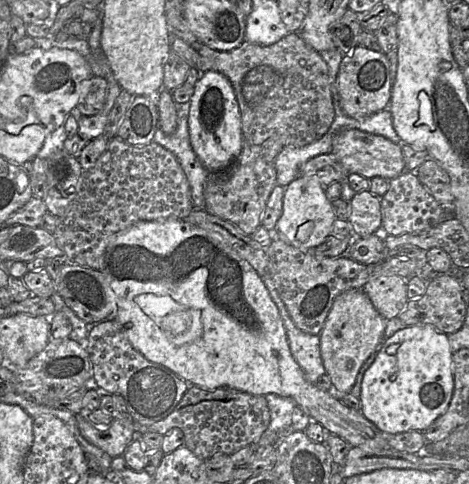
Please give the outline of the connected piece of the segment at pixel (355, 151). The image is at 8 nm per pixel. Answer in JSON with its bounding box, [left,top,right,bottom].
[331,129,406,180]

